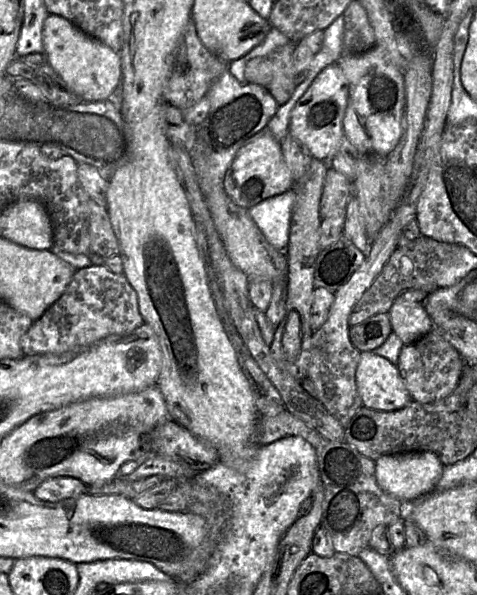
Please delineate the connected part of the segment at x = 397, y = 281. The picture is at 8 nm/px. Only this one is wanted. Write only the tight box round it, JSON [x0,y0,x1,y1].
[348,235,441,326]

